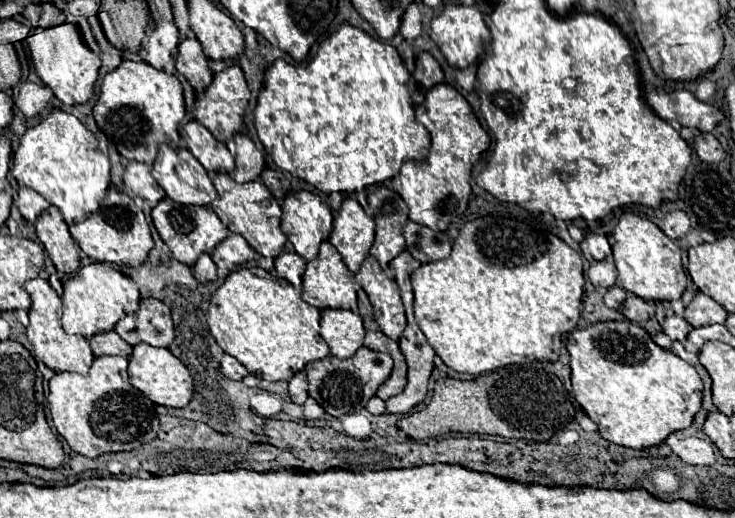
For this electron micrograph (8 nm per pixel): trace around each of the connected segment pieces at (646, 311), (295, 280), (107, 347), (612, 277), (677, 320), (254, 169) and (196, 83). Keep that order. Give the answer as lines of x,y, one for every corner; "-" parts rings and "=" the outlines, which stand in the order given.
628,294
626,302
624,302
624,308
622,308
622,314
630,322
642,322
642,320
654,318
654,306
648,304
646,300
634,296
634,294
=
284,252
276,260
276,272
280,278
288,280
294,288
302,288
302,274
306,270
306,260
296,252
=
114,330
112,332
104,332
104,334
96,334
90,338
90,346
94,356
106,356
106,354
116,354
116,356
124,356
128,358
132,354
132,346
128,342
124,342
=
602,260
602,262
592,262
588,270
588,278
596,288
612,288
616,284
616,266
=
673,315
665,318
663,323
663,331
667,334
672,341
679,341
683,345
686,343
686,338
692,327
684,318
=
236,134
234,144
236,144
236,170
232,172
232,178
238,184
258,180
264,168
262,152
254,146
254,142
246,134
=
184,40
178,46
176,70
190,82
190,86
198,94
202,94
212,84
212,72
198,40

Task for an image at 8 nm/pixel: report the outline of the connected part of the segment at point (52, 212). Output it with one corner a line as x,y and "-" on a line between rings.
50,206
34,226
38,240
44,244
56,270
66,274
76,272
80,268
80,246
70,236
62,212
56,206

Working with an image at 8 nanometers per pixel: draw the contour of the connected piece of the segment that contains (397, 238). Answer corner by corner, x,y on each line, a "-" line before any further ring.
382,186
368,196
368,212
376,224
375,239
372,248
370,248
370,255
374,256
380,262
380,266
392,276
392,272
388,268
390,260
406,250
406,240
402,236
402,228
408,222
408,206
404,204
404,200
394,190

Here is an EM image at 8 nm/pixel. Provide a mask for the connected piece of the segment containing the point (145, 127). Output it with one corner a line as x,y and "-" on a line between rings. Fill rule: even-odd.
122,60
116,70
106,74
100,88
100,98
94,106
98,128
116,144
120,156
150,166
154,164
162,142
180,142
178,124
185,113
183,87
174,74
156,70
146,62
130,60

